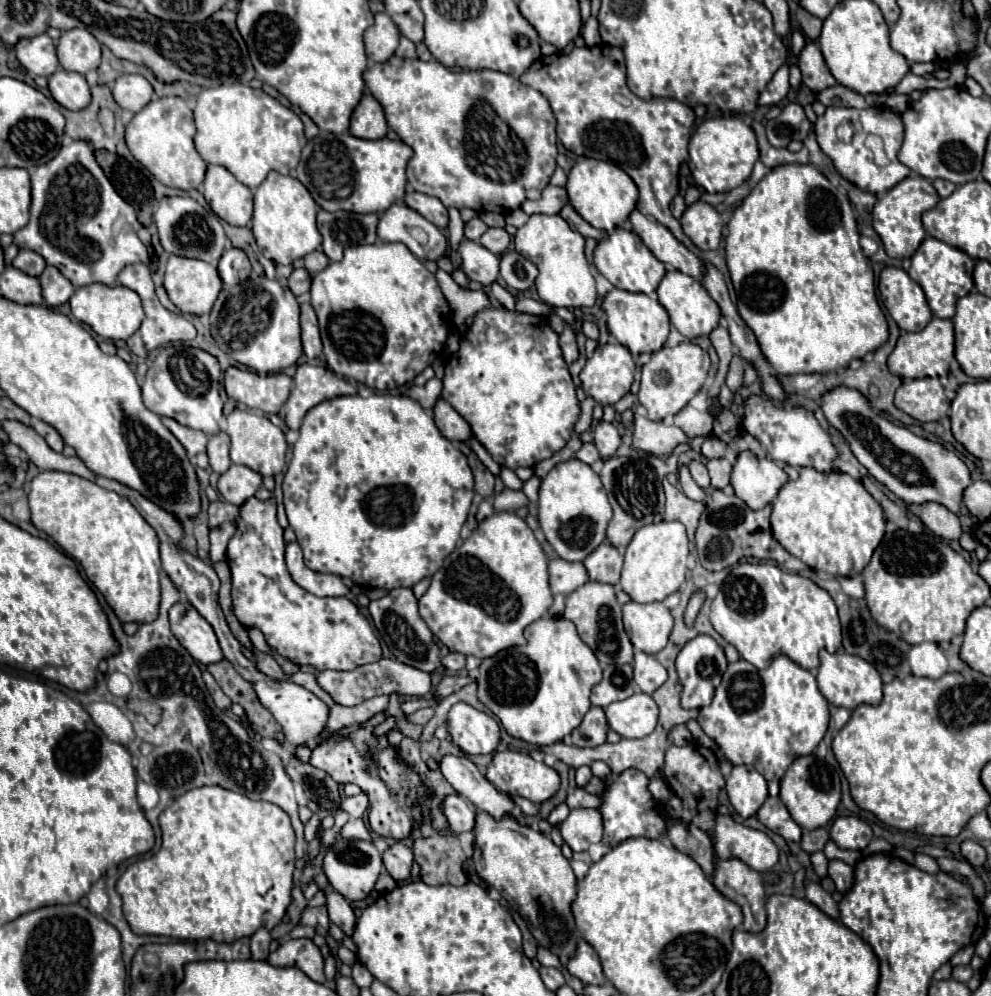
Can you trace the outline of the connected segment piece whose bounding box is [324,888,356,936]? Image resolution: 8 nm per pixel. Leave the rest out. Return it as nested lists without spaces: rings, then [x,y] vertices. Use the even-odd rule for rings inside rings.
[[[324,888],[324,896],[326,896],[326,908],[328,908],[330,920],[336,926],[340,926],[344,934],[352,936],[352,930],[356,926],[356,916],[350,904],[340,894],[336,894],[332,888]]]

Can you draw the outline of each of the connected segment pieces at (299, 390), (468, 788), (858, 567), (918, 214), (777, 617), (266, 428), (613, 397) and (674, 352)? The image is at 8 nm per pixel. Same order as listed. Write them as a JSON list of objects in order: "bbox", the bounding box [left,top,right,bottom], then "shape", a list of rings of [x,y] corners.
[{"bbox":[284,364,356,430],"shape":[[[300,364],[294,374],[294,388],[284,406],[284,418],[288,428],[298,430],[302,418],[310,408],[324,400],[346,394],[356,394],[356,386],[348,380],[340,378],[324,366]]]},{"bbox":[440,754,514,814],"shape":[[[446,754],[440,760],[440,770],[444,778],[452,784],[452,788],[472,802],[478,810],[488,810],[488,814],[510,814],[514,810],[514,802],[510,796],[498,792],[476,768],[476,764],[468,756],[452,756]]]},{"bbox":[772,468,884,576],"shape":[[[800,468],[800,478],[782,486],[778,498],[772,502],[772,534],[774,538],[796,558],[808,564],[812,570],[826,572],[830,576],[858,576],[870,562],[870,556],[884,536],[884,514],[880,504],[868,494],[868,490],[848,474],[842,472],[818,472],[814,468]]]},{"bbox":[872,174,940,258],"shape":[[[910,174],[908,178],[898,182],[894,188],[890,188],[886,192],[886,196],[874,204],[872,226],[878,232],[878,236],[884,244],[884,250],[890,258],[910,258],[916,252],[916,246],[920,246],[920,242],[926,238],[920,218],[922,218],[924,210],[930,210],[932,206],[936,206],[938,200],[940,200],[940,196],[936,194],[930,180],[926,180],[918,174]]]},{"bbox":[710,561,841,670],"shape":[[[770,561],[740,562],[732,568],[710,612],[714,630],[756,668],[768,668],[776,654],[788,656],[806,670],[818,668],[820,650],[835,653],[841,646],[838,621],[836,604],[826,590],[804,576],[782,572]]]},{"bbox":[226,410,286,476],"shape":[[[232,410],[226,416],[226,434],[230,436],[230,458],[234,464],[244,464],[262,476],[276,476],[286,466],[286,438],[278,426],[266,416],[256,416],[250,410]]]},{"bbox":[580,342,636,404],"shape":[[[608,342],[596,348],[594,356],[586,360],[580,372],[582,388],[600,404],[616,404],[628,394],[634,380],[636,364],[626,346]]]},{"bbox":[638,342,710,420],"shape":[[[682,342],[678,346],[664,346],[656,352],[652,352],[650,362],[642,366],[642,378],[640,378],[640,392],[638,400],[646,408],[646,416],[650,420],[664,420],[668,414],[680,412],[692,396],[698,392],[698,388],[704,384],[710,370],[710,356],[700,346],[692,342]]]}]

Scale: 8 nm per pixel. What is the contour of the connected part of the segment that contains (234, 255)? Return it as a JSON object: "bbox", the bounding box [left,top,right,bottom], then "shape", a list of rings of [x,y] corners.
{"bbox":[218,248,252,286],"shape":[[[238,248],[226,250],[218,260],[218,274],[220,274],[222,282],[228,286],[234,286],[236,282],[244,282],[244,278],[248,278],[250,270],[252,270],[252,266],[250,266],[248,256]]]}

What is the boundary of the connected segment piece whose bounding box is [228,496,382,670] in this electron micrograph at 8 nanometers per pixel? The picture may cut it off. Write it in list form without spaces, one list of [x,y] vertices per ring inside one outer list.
[[[254,496],[248,498],[248,502],[240,506],[236,534],[228,544],[228,566],[232,570],[232,600],[236,618],[244,626],[256,626],[264,634],[268,646],[276,648],[280,656],[296,662],[298,666],[314,666],[316,670],[354,670],[362,664],[378,662],[382,658],[380,642],[360,610],[344,596],[318,598],[296,586],[284,564],[284,548],[286,542],[276,520],[276,502],[260,502]]]

